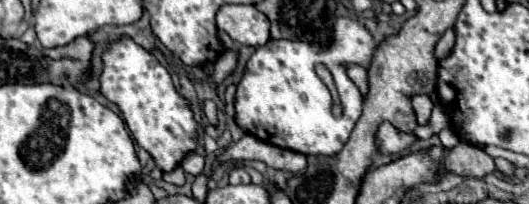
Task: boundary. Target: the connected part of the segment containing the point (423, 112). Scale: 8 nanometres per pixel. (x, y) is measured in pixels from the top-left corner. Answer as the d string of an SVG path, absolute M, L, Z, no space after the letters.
M414 95L412 97L412 109L416 113L416 123L426 125L432 113L432 101L428 95Z

